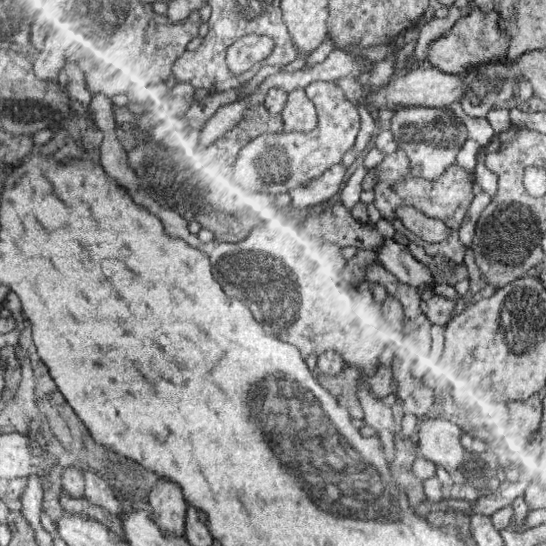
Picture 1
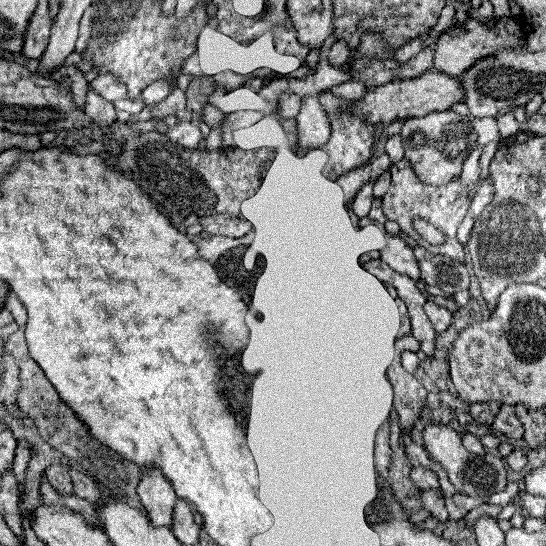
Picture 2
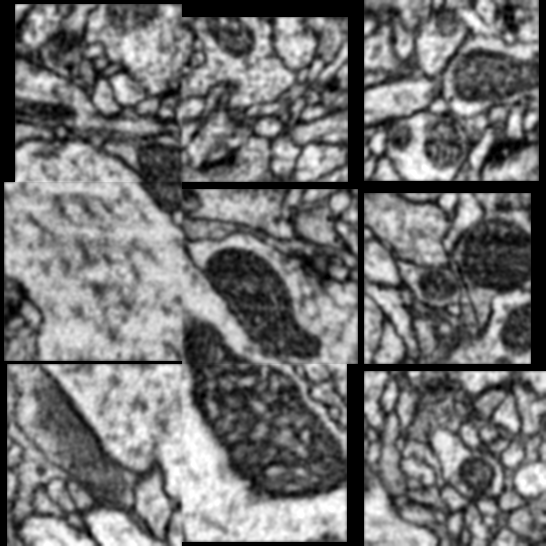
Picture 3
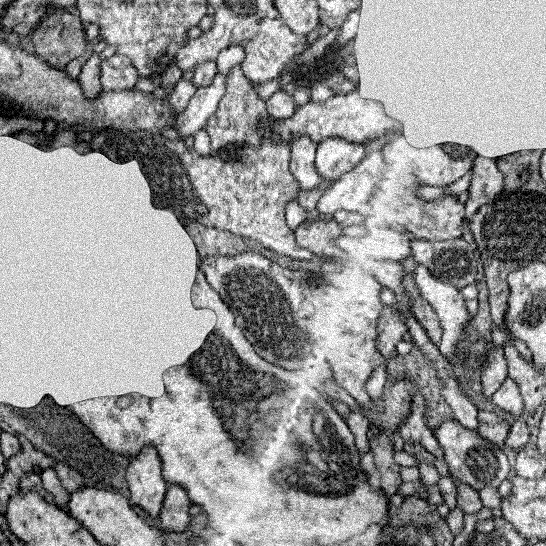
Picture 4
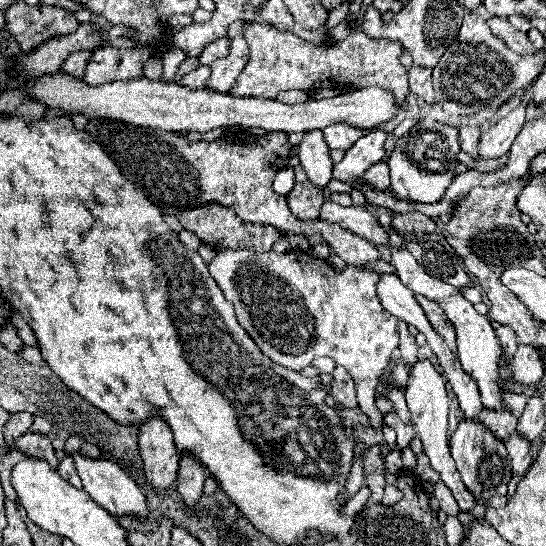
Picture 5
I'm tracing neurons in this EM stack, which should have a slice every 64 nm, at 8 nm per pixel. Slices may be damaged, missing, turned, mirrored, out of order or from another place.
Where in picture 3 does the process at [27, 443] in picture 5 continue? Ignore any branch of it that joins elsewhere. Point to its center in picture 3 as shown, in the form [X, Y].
[44, 506]

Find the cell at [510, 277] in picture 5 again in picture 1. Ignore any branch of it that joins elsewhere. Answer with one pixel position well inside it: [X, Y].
[505, 347]

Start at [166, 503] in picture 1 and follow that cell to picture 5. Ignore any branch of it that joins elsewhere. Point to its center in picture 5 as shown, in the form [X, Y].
[161, 459]

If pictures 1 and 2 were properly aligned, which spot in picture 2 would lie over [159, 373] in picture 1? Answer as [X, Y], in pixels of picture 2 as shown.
[147, 364]

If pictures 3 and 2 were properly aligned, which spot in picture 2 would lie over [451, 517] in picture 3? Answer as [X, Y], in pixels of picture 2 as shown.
[459, 522]

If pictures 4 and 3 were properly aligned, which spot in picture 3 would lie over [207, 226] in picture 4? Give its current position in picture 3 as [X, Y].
[199, 217]

